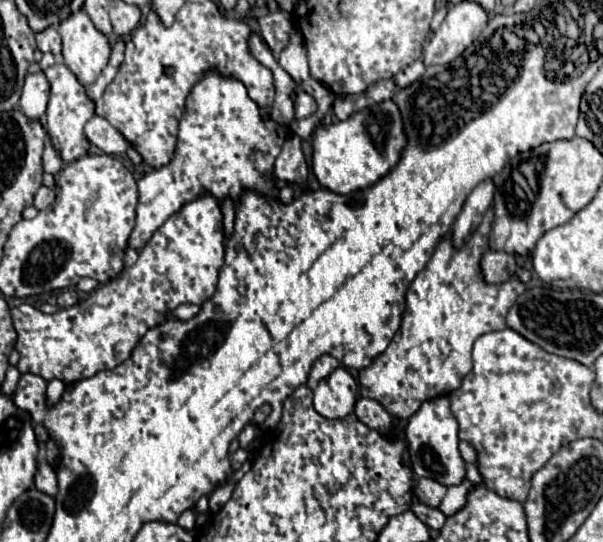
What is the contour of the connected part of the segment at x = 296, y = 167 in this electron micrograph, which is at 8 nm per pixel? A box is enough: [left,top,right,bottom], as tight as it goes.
[273,136,309,184]

